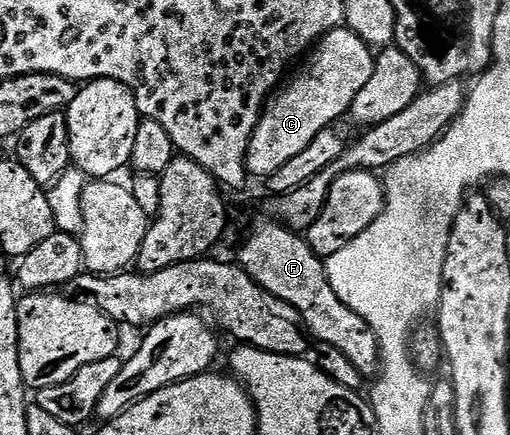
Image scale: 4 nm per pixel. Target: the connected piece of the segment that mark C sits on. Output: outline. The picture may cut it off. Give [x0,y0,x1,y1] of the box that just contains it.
[248,27,376,179]

